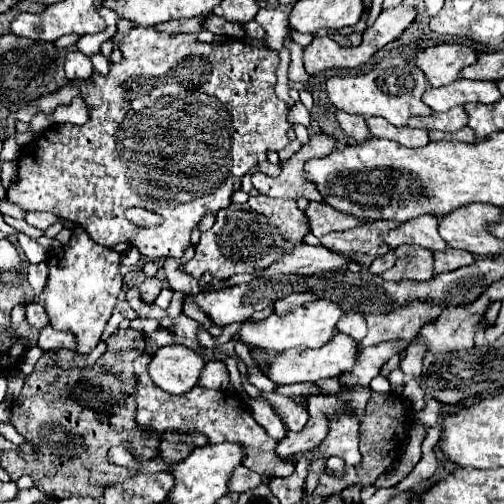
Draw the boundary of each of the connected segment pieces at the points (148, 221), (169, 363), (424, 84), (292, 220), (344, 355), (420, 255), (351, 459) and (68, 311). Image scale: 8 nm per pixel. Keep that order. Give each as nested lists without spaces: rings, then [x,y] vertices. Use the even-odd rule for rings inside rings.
[[[133,207],[126,211],[126,217],[129,221],[137,226],[156,225],[163,222],[163,218],[153,211],[147,209]]]
[[[179,343],[161,347],[155,353],[153,361],[149,363],[151,379],[161,389],[175,395],[185,395],[193,387],[197,387],[203,369],[205,369],[203,357]]]
[[[397,55],[395,59],[381,61],[375,69],[355,75],[355,77],[329,77],[327,79],[327,95],[337,109],[353,115],[379,115],[389,123],[403,127],[413,115],[431,115],[433,109],[421,101],[423,93],[429,89],[429,81],[425,73],[415,65],[413,59],[405,59]]]
[[[265,195],[249,197],[243,205],[217,211],[215,225],[201,233],[195,257],[181,265],[181,271],[195,279],[201,279],[203,273],[211,273],[217,279],[225,279],[235,273],[257,273],[283,259],[293,251],[293,247],[301,245],[309,231],[309,219],[293,199],[271,199]]]
[[[337,333],[325,347],[319,349],[309,349],[309,347],[295,347],[293,351],[285,351],[279,357],[275,357],[269,365],[267,377],[273,379],[279,385],[289,385],[289,383],[305,383],[305,381],[319,381],[319,379],[331,379],[339,377],[345,371],[351,371],[353,365],[357,363],[359,355],[359,343],[343,333]]]
[[[401,245],[393,253],[395,253],[395,265],[381,275],[383,279],[429,281],[435,275],[433,251],[425,247],[417,247],[417,245]]]
[[[339,415],[331,421],[331,431],[319,447],[315,447],[315,453],[323,457],[337,455],[345,459],[349,467],[359,467],[363,457],[359,451],[359,421],[353,415]]]
[[[77,227],[67,245],[47,253],[47,263],[49,279],[43,295],[51,327],[71,333],[77,343],[77,353],[87,355],[101,341],[103,329],[117,305],[117,295],[123,289],[123,277],[119,273],[121,255],[95,243],[83,227]]]

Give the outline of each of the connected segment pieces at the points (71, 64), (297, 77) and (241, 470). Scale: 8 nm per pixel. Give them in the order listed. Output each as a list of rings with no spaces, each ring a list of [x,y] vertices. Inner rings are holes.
[[[69,51],[67,53],[67,59],[65,59],[65,75],[67,79],[89,79],[93,73],[93,65],[91,65],[91,59],[85,57],[83,53],[79,51]]]
[[[290,33],[284,39],[284,46],[289,49],[291,62],[289,63],[289,79],[291,81],[299,81],[303,85],[309,83],[309,75],[305,73],[303,69],[303,59],[301,59],[301,53],[303,49],[295,43],[290,37]]]
[[[240,465],[233,471],[231,479],[229,480],[229,491],[233,493],[243,493],[247,489],[253,489],[257,485],[263,483],[263,475],[249,471],[249,468]]]

